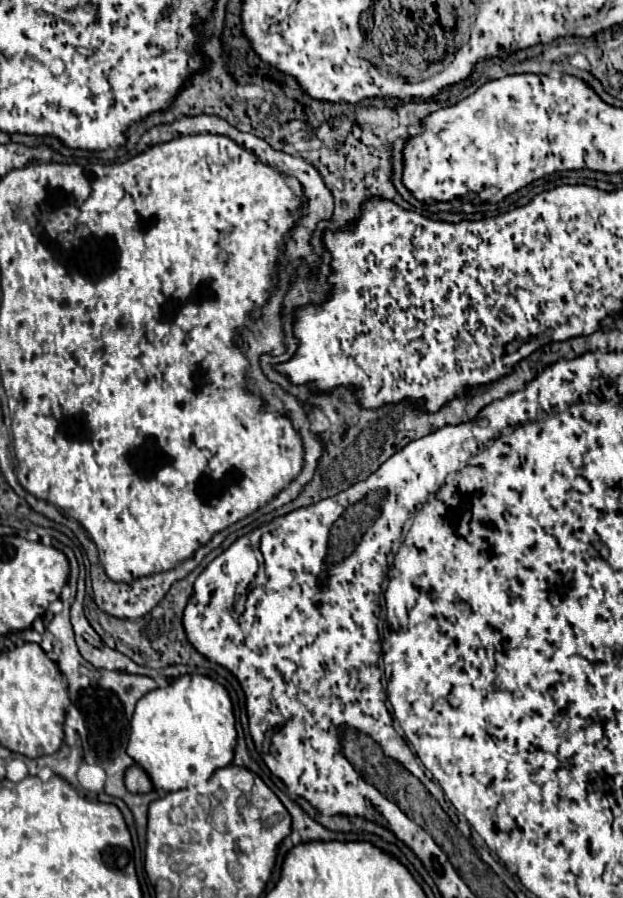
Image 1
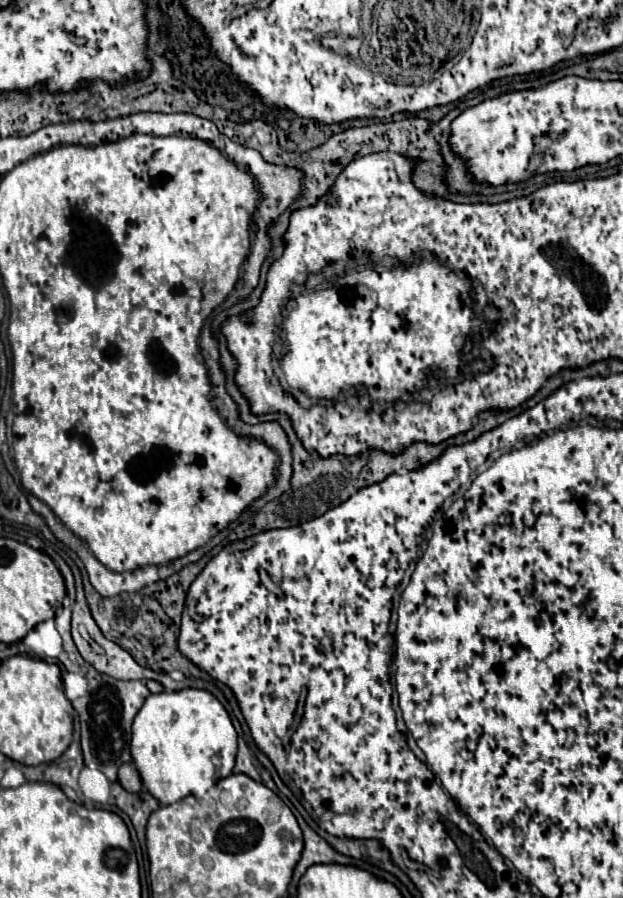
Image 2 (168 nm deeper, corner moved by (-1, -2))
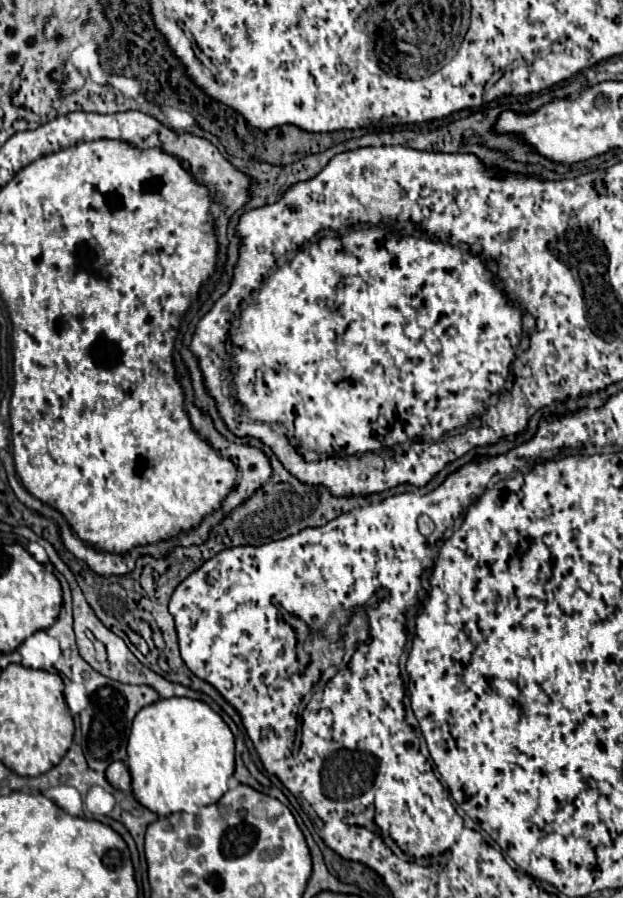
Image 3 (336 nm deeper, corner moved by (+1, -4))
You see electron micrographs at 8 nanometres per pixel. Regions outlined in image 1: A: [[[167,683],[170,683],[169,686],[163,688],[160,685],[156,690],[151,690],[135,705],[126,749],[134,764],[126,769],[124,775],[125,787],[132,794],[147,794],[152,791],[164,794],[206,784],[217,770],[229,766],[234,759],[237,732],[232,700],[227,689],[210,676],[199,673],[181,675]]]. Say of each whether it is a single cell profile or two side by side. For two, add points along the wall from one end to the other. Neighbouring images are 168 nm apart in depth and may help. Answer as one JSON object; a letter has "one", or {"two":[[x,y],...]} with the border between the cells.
{"A":{"two":[[134,763],[148,776],[154,790]]}}

